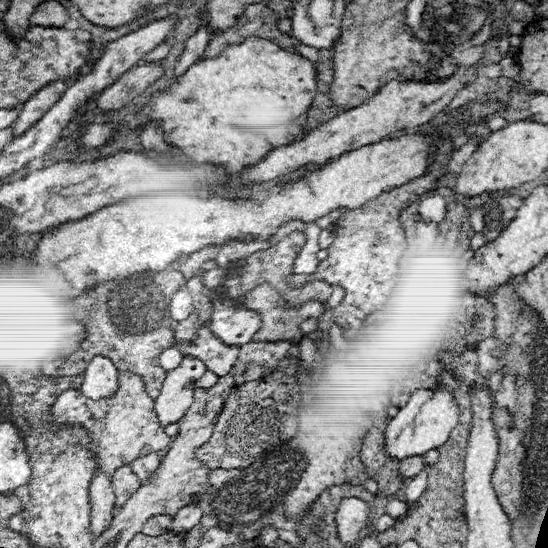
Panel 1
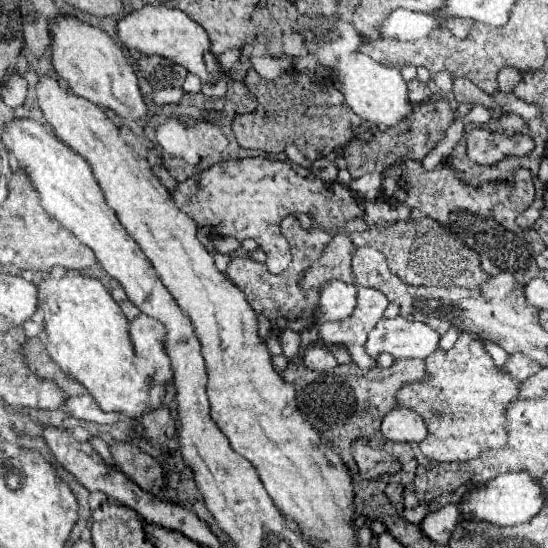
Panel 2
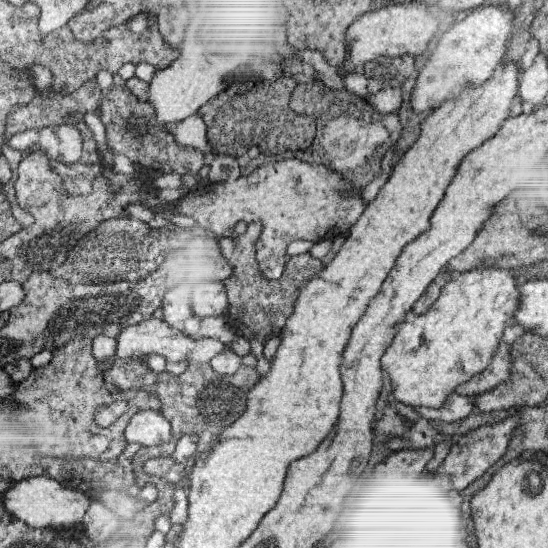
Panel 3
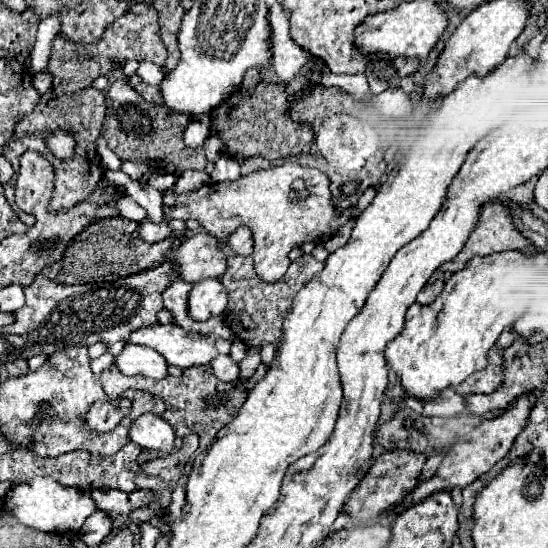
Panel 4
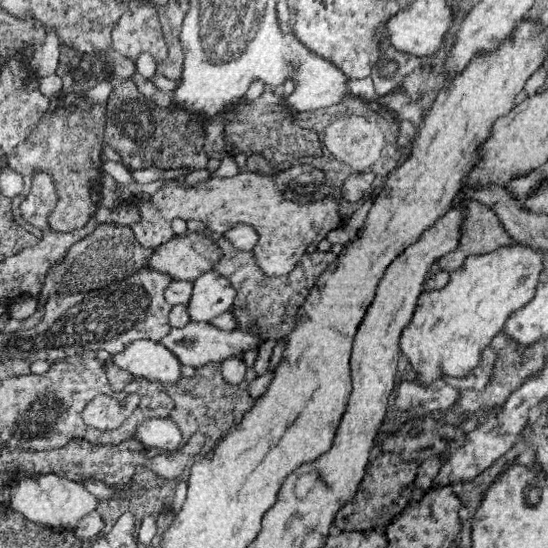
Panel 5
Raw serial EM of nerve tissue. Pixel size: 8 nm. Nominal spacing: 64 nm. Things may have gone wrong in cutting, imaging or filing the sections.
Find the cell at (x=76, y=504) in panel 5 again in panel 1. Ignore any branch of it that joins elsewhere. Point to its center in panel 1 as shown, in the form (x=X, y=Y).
(x=0, y=465)

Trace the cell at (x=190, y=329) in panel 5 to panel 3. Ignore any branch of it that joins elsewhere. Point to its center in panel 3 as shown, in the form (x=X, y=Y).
(x=153, y=336)

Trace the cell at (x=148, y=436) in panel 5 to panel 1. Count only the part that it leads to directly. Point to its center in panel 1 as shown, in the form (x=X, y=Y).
(x=98, y=380)

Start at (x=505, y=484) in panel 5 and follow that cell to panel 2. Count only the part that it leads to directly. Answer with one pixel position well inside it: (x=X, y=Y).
(x=32, y=523)

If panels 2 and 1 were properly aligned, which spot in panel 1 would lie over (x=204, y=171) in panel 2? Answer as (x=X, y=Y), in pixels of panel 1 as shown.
(x=397, y=230)

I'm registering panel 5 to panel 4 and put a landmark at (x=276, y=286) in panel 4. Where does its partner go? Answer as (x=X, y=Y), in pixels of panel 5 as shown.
(x=287, y=277)

